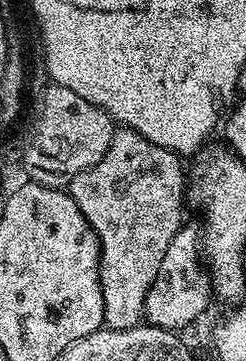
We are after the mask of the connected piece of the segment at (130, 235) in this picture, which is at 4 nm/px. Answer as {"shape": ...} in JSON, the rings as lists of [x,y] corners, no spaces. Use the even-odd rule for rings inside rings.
{"shape":[[[120,127],[113,132],[106,155],[102,155],[102,159],[98,163],[94,163],[94,167],[83,169],[78,175],[74,175],[74,179],[69,181],[66,186],[66,191],[72,196],[74,203],[78,203],[78,211],[82,211],[82,215],[86,215],[86,223],[90,223],[90,227],[100,241],[102,311],[104,312],[104,325],[109,329],[129,329],[144,321],[146,291],[150,291],[150,283],[154,283],[154,275],[158,275],[158,267],[166,255],[166,247],[170,247],[170,239],[174,239],[174,235],[180,230],[180,226],[185,220],[183,201],[186,201],[186,177],[184,181],[184,169],[180,166],[180,161],[182,161],[181,154],[171,153],[166,147],[158,147],[158,143],[150,143],[150,139],[138,135],[138,131]]]}

